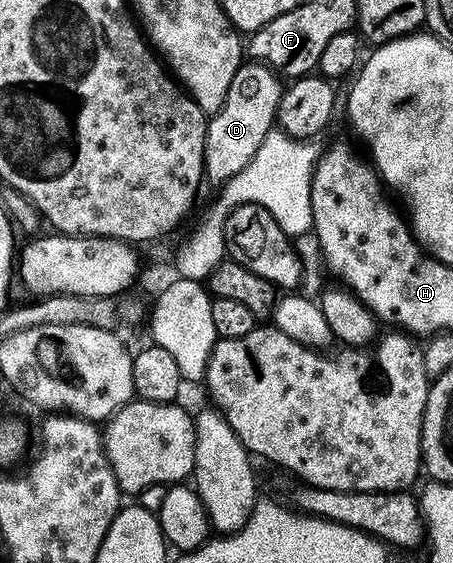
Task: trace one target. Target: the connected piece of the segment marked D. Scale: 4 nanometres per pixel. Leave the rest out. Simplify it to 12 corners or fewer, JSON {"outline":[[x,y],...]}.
{"outline":[[240,65],[208,117],[205,159],[256,156],[276,125],[280,75]]}

